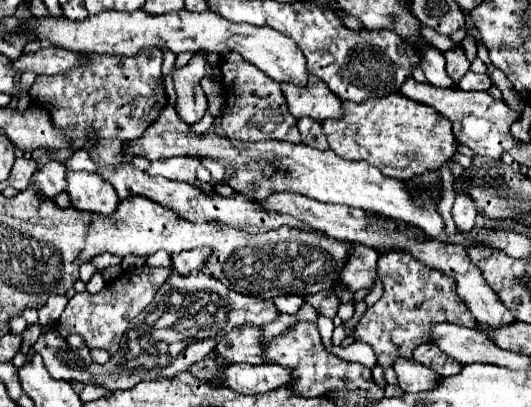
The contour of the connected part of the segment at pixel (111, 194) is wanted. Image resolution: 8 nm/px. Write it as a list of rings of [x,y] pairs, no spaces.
[[[68,171],[66,179],[68,179],[66,191],[70,195],[72,207],[104,215],[116,211],[120,197],[116,195],[114,187],[100,175],[88,171]]]

